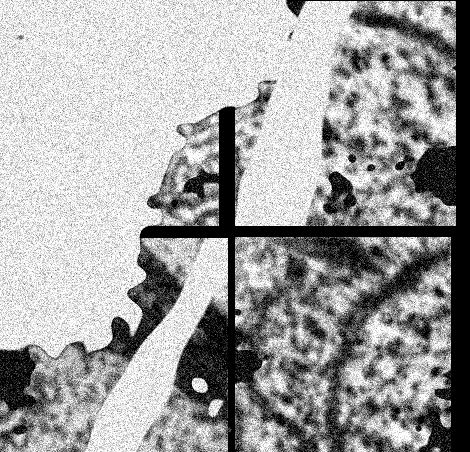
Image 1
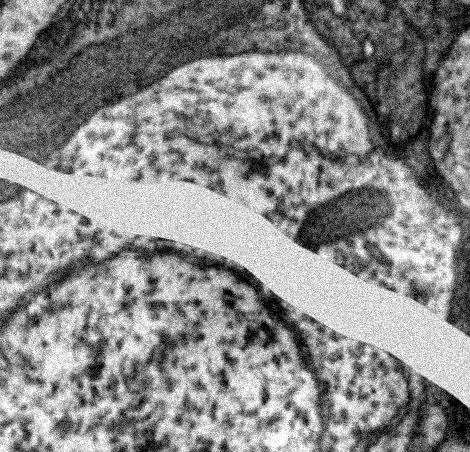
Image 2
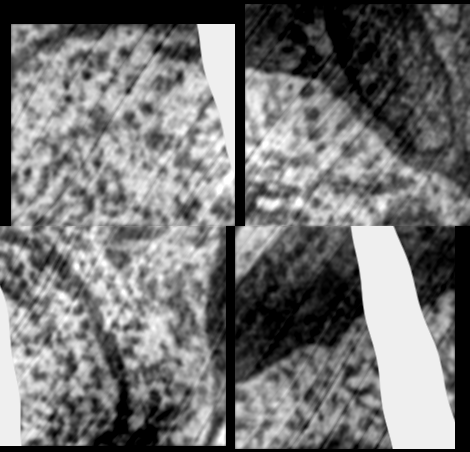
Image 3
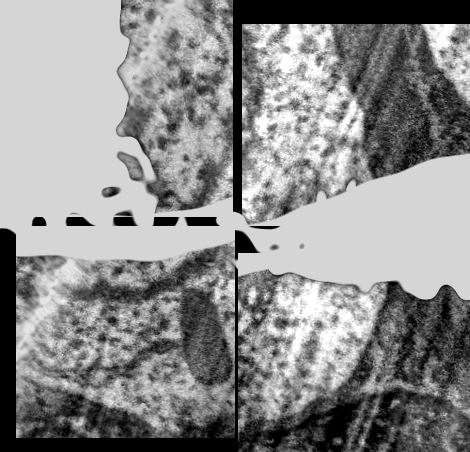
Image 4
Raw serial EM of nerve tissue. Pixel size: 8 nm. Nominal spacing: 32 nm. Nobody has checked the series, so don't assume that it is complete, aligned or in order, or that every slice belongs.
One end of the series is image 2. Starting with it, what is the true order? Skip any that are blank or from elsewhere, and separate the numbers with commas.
2, 4, 1, 3

